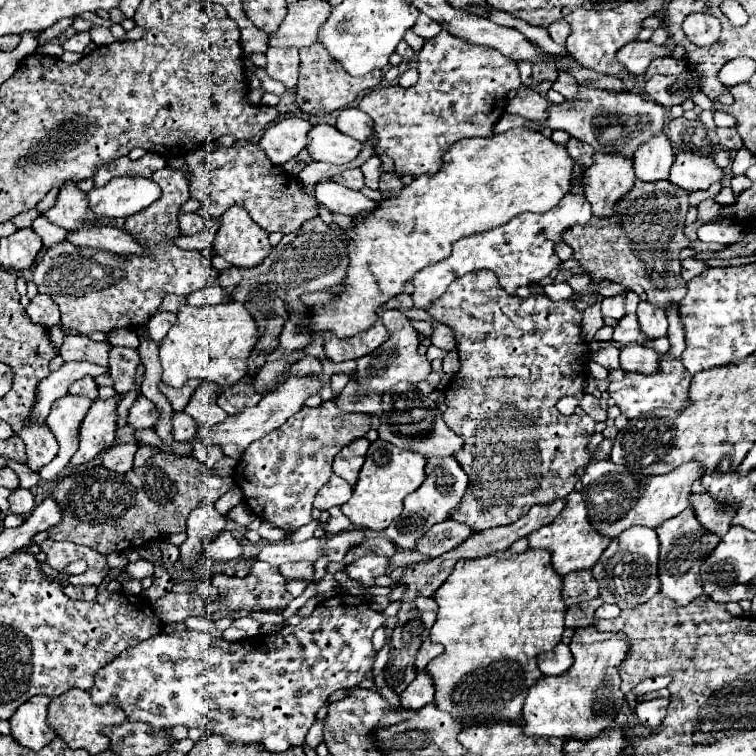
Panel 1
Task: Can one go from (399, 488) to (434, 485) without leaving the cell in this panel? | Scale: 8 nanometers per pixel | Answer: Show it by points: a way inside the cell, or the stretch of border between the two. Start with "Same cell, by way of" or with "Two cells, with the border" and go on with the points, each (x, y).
Two cells, with the border (389, 527), (389, 524), (392, 524), (392, 521), (402, 514), (404, 499), (409, 494), (415, 492), (425, 481), (427, 459)

